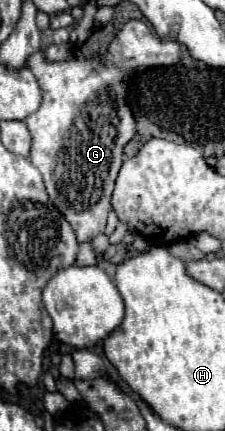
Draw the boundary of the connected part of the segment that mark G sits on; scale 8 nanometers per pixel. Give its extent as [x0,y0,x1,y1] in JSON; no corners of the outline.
[27,28,179,242]

